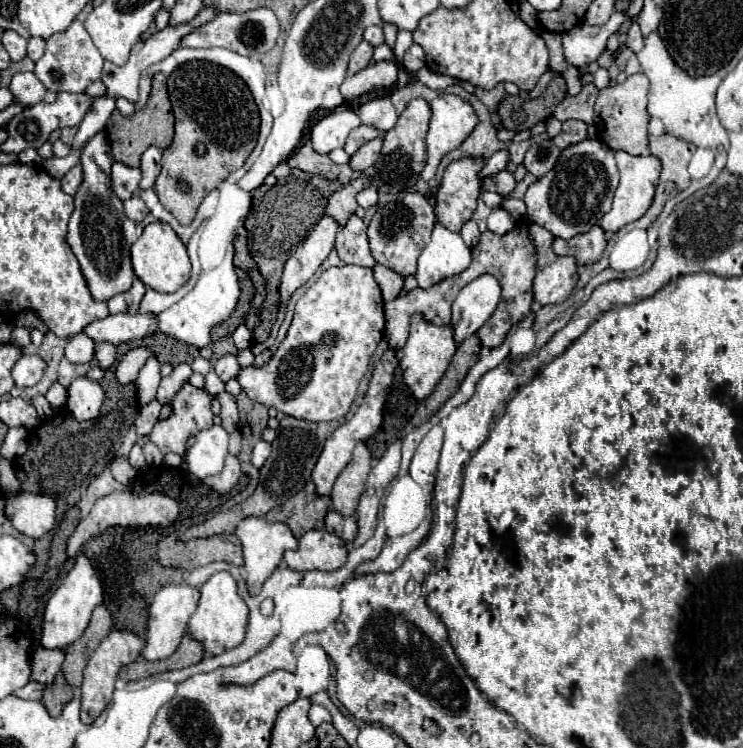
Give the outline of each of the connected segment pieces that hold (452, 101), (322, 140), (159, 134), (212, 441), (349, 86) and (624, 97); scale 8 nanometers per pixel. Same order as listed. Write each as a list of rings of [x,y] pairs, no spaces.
[[[438,95],[430,101],[432,121],[426,137],[428,161],[422,171],[422,179],[430,181],[442,157],[462,145],[462,141],[474,131],[478,117],[472,105],[458,95]]]
[[[342,111],[318,121],[310,133],[310,141],[318,153],[330,153],[344,147],[346,137],[360,125],[360,117],[354,111]]]
[[[162,73],[154,75],[148,105],[142,111],[136,111],[134,115],[130,115],[130,117],[124,117],[120,111],[114,111],[110,121],[108,121],[106,135],[108,135],[110,145],[112,145],[114,161],[120,161],[128,167],[140,167],[140,157],[150,145],[156,145],[160,149],[170,147],[172,137],[174,137],[174,115],[172,115],[172,105],[170,105],[170,99],[168,99],[166,77]]]
[[[212,425],[196,435],[196,443],[186,449],[186,463],[190,475],[206,479],[218,475],[224,469],[228,455],[228,433],[222,425]]]
[[[376,63],[376,65],[368,65],[366,69],[354,73],[354,75],[346,75],[344,83],[340,85],[340,93],[346,101],[356,101],[358,97],[376,91],[380,87],[392,87],[398,79],[398,69],[394,63]]]
[[[644,73],[630,75],[624,83],[604,87],[598,93],[596,105],[594,105],[594,123],[598,127],[600,139],[614,151],[622,149],[630,155],[648,155],[648,111],[646,111],[646,99],[648,99],[648,77]]]

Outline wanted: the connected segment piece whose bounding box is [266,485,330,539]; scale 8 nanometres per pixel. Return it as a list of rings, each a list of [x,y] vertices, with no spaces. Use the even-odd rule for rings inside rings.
[[[308,485],[302,491],[298,491],[294,497],[290,497],[286,503],[274,507],[266,515],[266,519],[286,523],[300,539],[306,531],[324,527],[324,515],[328,513],[328,509],[330,509],[328,497],[318,495],[316,489]]]

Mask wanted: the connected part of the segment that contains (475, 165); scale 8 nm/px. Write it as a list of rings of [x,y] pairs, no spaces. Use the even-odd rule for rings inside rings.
[[[458,159],[444,171],[440,189],[436,193],[436,219],[450,231],[460,231],[462,225],[472,217],[476,199],[480,195],[480,169],[484,161]]]

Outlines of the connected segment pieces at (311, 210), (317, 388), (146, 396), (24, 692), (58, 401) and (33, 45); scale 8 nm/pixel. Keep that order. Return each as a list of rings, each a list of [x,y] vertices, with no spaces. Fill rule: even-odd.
[[[294,169],[286,179],[280,179],[272,189],[268,189],[258,201],[256,201],[256,191],[252,193],[252,209],[246,219],[246,229],[250,235],[250,253],[258,261],[258,269],[262,271],[262,277],[266,279],[266,293],[268,293],[260,313],[262,323],[254,329],[254,341],[258,343],[266,341],[276,321],[278,303],[280,303],[278,285],[280,285],[280,275],[282,275],[284,263],[288,261],[290,249],[308,237],[310,229],[314,229],[318,219],[322,219],[328,197],[340,187],[342,187],[340,181],[328,181],[322,175],[312,175],[300,169]]]
[[[358,265],[330,267],[296,303],[288,335],[280,343],[272,359],[266,365],[262,365],[262,369],[244,367],[238,375],[238,383],[252,401],[262,403],[266,407],[274,407],[284,415],[306,421],[342,419],[348,413],[356,397],[356,389],[368,371],[378,341],[384,337],[384,323],[384,301],[380,295],[380,287],[372,275],[372,269]]]
[[[152,355],[136,379],[136,391],[138,391],[140,405],[148,405],[156,397],[158,383],[160,383],[160,361],[156,359],[156,355]]]
[[[30,681],[28,685],[24,685],[24,687],[20,687],[14,695],[16,697],[20,697],[20,699],[40,699],[42,697],[42,691],[44,691],[44,685],[40,685],[40,683],[36,683],[36,681]]]
[[[58,381],[48,389],[46,399],[54,405],[54,407],[62,407],[66,403],[66,387],[62,387]]]
[[[30,37],[28,39],[28,57],[32,61],[38,61],[44,55],[44,39],[42,37]]]

